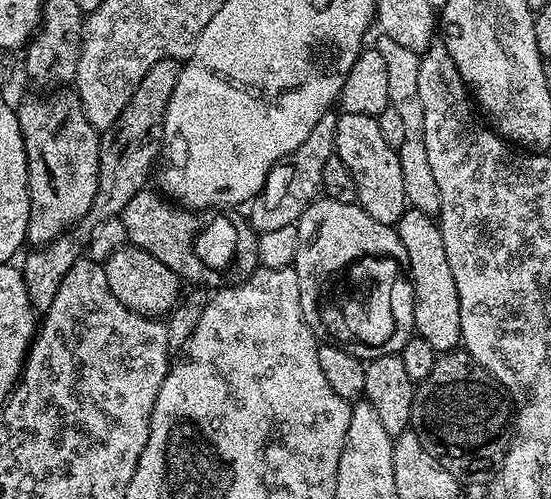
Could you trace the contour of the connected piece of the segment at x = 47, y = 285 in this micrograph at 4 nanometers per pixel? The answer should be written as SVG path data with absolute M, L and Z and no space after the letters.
M172 57L159 59L159 63L155 63L155 67L147 71L147 75L143 75L139 87L135 87L135 95L131 95L129 105L123 107L119 119L115 119L113 126L101 133L97 190L91 211L84 221L62 237L56 237L54 241L29 251L33 253L24 254L25 265L20 266L20 271L34 314L43 315L49 310L59 291L59 283L63 283L63 275L71 271L74 263L82 260L92 228L112 217L120 218L123 207L127 207L127 203L135 199L137 192L150 184L161 155L161 128L165 108L175 87L175 79L179 79L181 67L182 62Z

